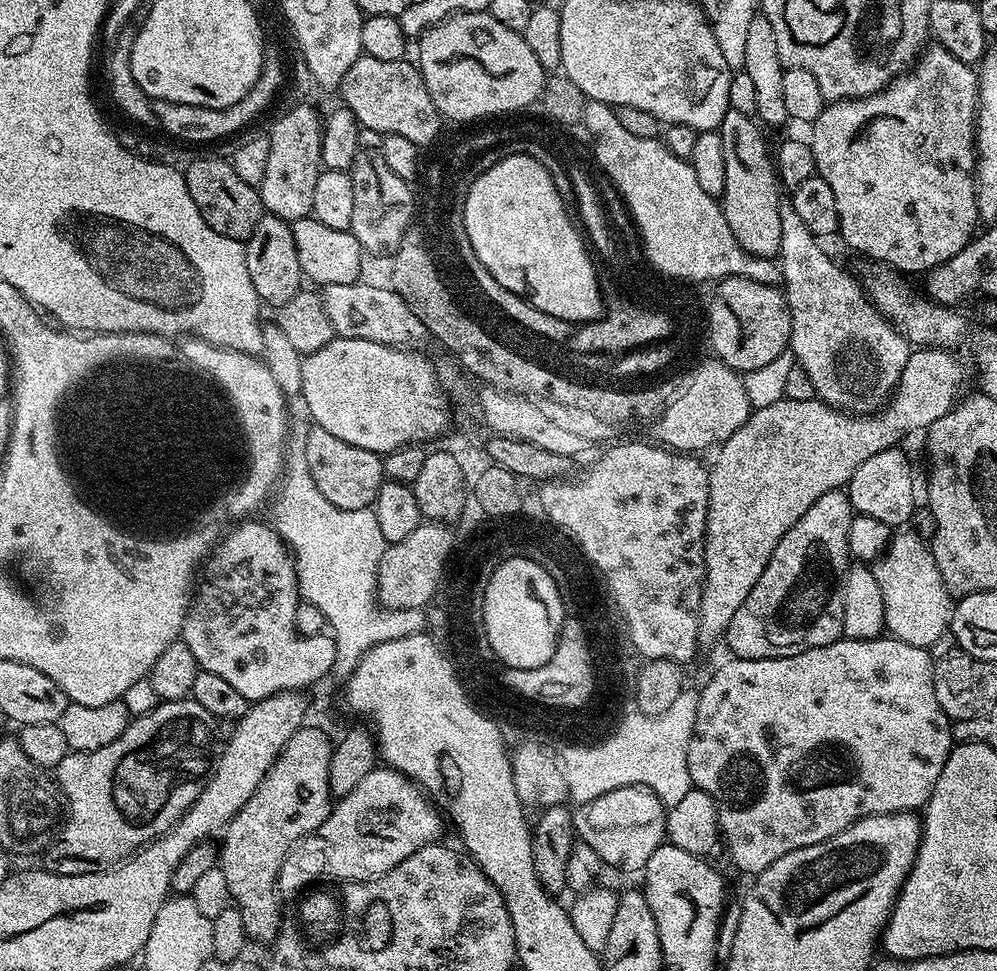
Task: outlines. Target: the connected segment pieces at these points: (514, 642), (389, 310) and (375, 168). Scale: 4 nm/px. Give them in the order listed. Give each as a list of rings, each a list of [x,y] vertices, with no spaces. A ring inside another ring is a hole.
[[[514,556],[502,561],[486,582],[484,628],[500,664],[530,670],[550,662],[564,622],[558,586],[538,562]]]
[[[364,283],[323,285],[320,301],[326,310],[326,318],[330,318],[333,333],[341,340],[365,340],[391,348],[423,349],[430,337],[418,314],[406,306],[404,299],[391,286],[379,288],[376,284]]]
[[[362,146],[356,151],[356,157],[350,169],[350,175],[354,182],[354,222],[351,232],[354,238],[358,238],[361,249],[365,253],[380,256],[383,252],[387,254],[395,253],[396,247],[402,242],[402,238],[407,234],[408,228],[412,226],[414,219],[414,192],[410,189],[409,181],[398,178],[390,166],[386,166],[386,158],[382,158],[379,147]]]

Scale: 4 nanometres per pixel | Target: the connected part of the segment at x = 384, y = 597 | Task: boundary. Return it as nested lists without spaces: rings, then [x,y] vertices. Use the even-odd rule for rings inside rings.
[[[421,522],[402,542],[388,544],[378,566],[377,601],[388,610],[428,606],[440,582],[440,560],[445,560],[447,552],[448,526],[440,522]]]

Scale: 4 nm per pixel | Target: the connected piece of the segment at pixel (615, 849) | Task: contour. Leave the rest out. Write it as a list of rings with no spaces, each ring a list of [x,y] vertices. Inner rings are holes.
[[[635,784],[579,803],[572,812],[572,824],[579,841],[590,845],[605,867],[639,873],[654,850],[665,841],[666,816],[665,805],[653,794],[652,788]]]

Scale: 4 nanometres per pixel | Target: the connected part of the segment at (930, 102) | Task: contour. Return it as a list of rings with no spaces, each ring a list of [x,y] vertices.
[[[932,42],[916,58],[915,64],[907,73],[897,76],[892,83],[887,84],[881,92],[875,92],[869,96],[863,96],[857,100],[833,100],[825,103],[822,114],[812,121],[810,125],[810,143],[814,162],[816,163],[816,175],[821,176],[830,185],[830,191],[834,194],[834,202],[838,204],[840,215],[839,235],[844,235],[844,240],[856,252],[869,256],[869,261],[879,262],[889,268],[896,269],[901,274],[908,272],[920,272],[927,274],[938,265],[954,258],[977,235],[976,224],[981,223],[978,214],[978,202],[976,201],[976,106],[980,102],[980,81],[975,67],[966,62],[958,62],[950,50],[946,50],[940,44]]]

